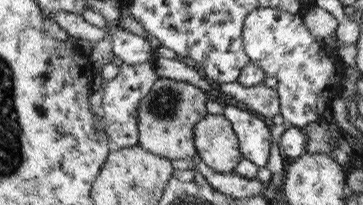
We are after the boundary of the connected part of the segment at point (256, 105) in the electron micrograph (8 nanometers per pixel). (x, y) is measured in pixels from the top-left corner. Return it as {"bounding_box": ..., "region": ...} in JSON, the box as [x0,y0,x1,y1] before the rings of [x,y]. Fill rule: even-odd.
{"bounding_box":[219,81,279,120],"region":[[[236,81],[219,84],[219,89],[236,100],[241,107],[247,106],[253,114],[268,120],[279,114],[279,96],[273,88],[267,88],[262,84],[256,86],[242,86]]]}

